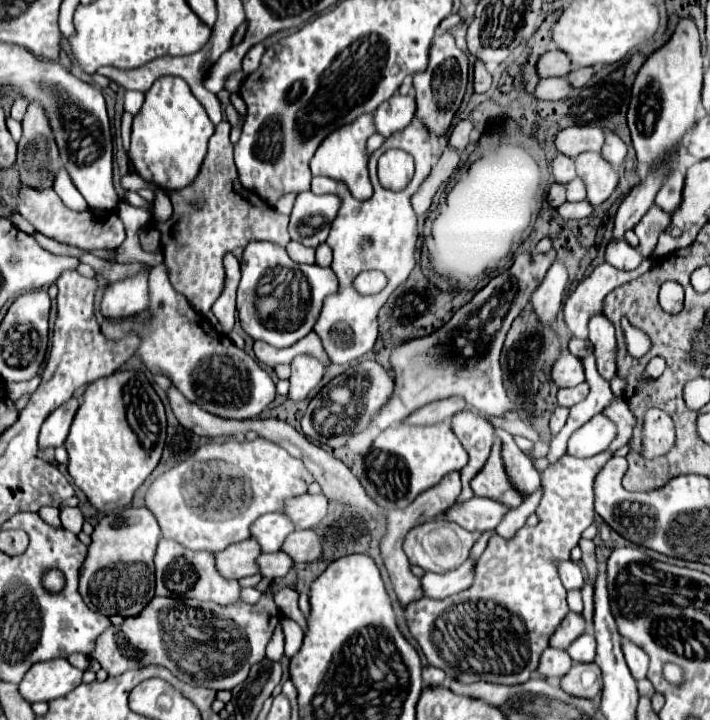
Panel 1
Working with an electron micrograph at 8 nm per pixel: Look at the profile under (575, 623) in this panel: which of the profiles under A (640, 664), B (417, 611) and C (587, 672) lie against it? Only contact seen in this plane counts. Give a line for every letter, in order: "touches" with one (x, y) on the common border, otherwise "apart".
A: apart
B: touches (556, 628)
C: apart

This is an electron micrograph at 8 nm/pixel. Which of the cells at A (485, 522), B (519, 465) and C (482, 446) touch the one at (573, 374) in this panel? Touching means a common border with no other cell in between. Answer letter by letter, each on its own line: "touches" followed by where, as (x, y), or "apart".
A: apart
B: apart
C: apart

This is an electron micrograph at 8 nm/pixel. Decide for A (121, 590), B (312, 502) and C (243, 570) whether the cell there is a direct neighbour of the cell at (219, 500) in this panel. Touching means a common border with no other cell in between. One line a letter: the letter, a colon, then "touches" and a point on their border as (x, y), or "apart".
A: touches (155, 516)
B: touches (290, 498)
C: touches (232, 544)

